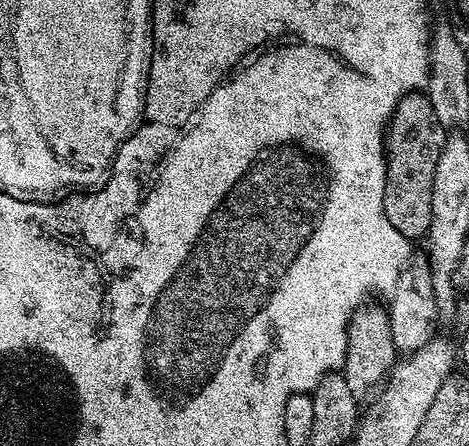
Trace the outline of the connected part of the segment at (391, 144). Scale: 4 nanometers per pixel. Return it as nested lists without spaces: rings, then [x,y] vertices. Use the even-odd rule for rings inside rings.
[[[415,91],[404,95],[394,108],[390,124],[384,134],[384,152],[386,155],[386,186],[384,187],[384,215],[388,215],[388,223],[400,231],[400,235],[411,239],[425,238],[432,215],[432,179],[436,175],[436,163],[440,163],[440,151],[444,151],[444,143],[448,136],[446,126],[436,119],[436,111],[432,111],[432,103],[425,92]]]

